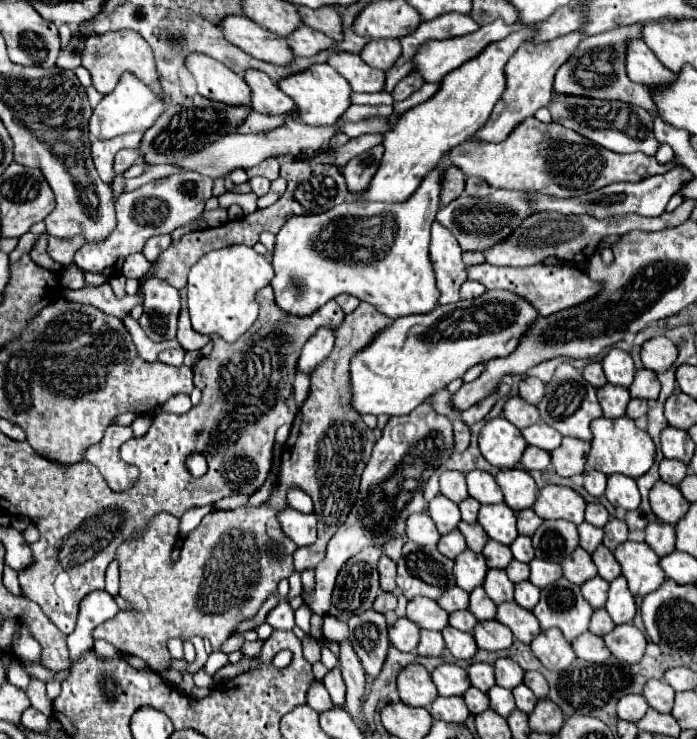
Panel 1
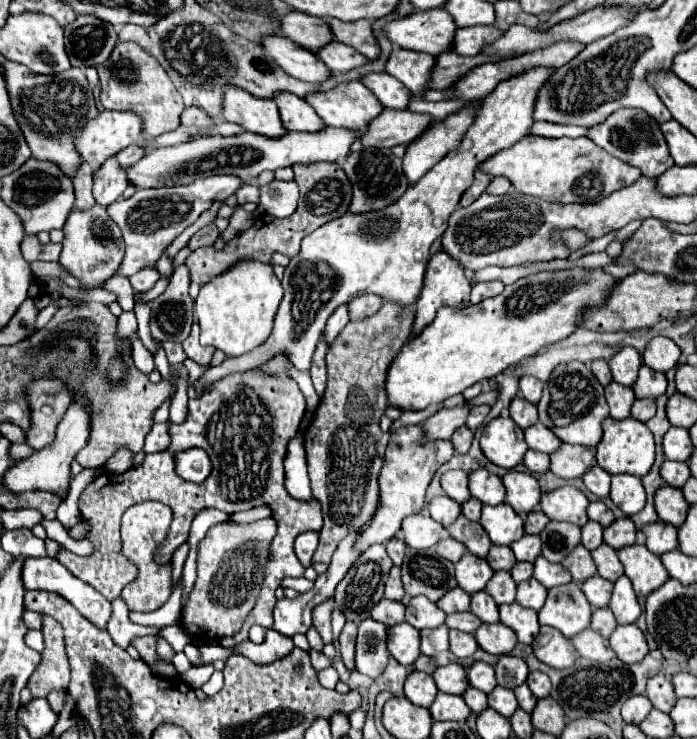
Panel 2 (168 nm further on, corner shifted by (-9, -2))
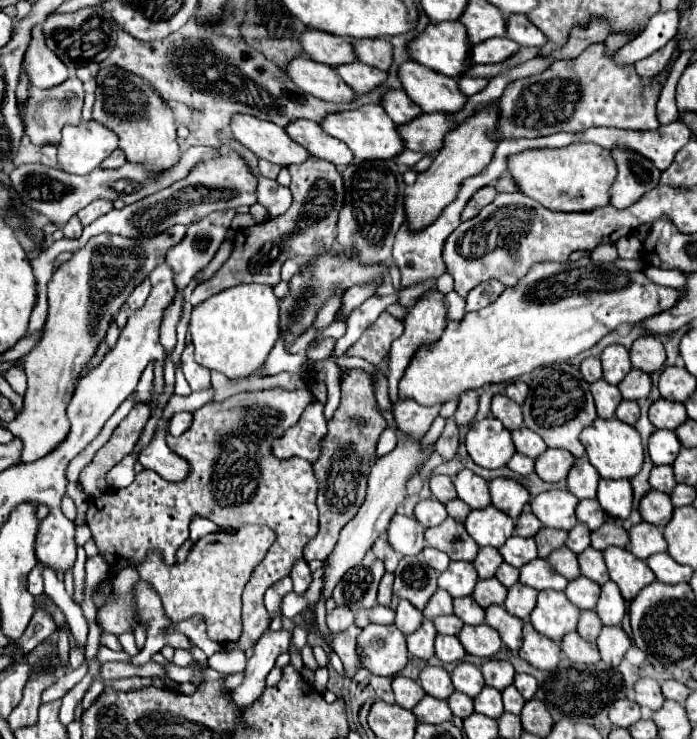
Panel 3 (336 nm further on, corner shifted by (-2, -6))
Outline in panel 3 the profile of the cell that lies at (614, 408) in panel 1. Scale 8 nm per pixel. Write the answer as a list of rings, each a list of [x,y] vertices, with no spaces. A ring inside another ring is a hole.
[[[604,379],[596,381],[590,385],[590,391],[594,395],[594,401],[596,401],[596,411],[598,411],[598,417],[602,419],[612,419],[614,413],[616,413],[616,407],[620,405],[622,401],[622,395],[618,391],[618,387],[612,387],[608,385]]]

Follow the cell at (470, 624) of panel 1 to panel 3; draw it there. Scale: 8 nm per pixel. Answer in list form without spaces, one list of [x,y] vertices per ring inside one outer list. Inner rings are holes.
[[[448,615],[448,617],[436,617],[434,619],[436,631],[442,635],[458,635],[460,629],[464,627],[464,623],[456,617],[456,615]]]

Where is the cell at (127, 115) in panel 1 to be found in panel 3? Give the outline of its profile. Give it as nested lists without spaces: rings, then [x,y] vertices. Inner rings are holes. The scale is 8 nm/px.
[[[98,121],[66,125],[58,145],[58,161],[66,173],[86,175],[118,149],[118,137]]]

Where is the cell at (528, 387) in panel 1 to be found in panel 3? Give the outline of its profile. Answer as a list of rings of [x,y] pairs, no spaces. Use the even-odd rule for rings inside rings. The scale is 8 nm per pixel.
[[[512,381],[512,383],[508,383],[508,387],[506,387],[506,395],[508,395],[512,401],[516,401],[518,405],[522,405],[524,399],[528,397],[528,385],[522,383],[522,381]]]

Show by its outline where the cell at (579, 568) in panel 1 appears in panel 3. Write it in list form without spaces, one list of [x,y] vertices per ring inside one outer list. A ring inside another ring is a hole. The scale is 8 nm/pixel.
[[[560,547],[560,549],[552,551],[550,557],[548,557],[548,561],[550,561],[550,565],[552,565],[560,575],[564,575],[568,581],[582,575],[582,573],[580,573],[580,565],[578,565],[578,557],[576,557],[568,547]]]

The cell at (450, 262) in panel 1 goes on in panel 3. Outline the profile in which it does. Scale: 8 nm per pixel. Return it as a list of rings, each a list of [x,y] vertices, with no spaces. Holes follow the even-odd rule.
[[[432,287],[428,293],[424,293],[424,295],[414,303],[414,307],[412,307],[410,313],[404,317],[402,323],[404,323],[404,333],[392,343],[392,349],[390,349],[388,385],[390,385],[390,399],[392,399],[392,401],[398,399],[398,381],[400,381],[400,377],[404,375],[404,371],[406,371],[406,367],[408,367],[412,355],[416,353],[416,349],[418,349],[420,345],[424,345],[424,343],[428,343],[428,345],[434,343],[434,341],[442,335],[442,331],[444,331],[444,327],[446,327],[446,323],[448,323],[448,309],[446,309],[444,293],[440,293],[436,287]]]

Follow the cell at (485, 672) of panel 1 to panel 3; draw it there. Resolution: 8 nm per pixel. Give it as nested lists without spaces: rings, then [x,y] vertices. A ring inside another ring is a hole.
[[[458,663],[458,667],[452,671],[452,683],[456,691],[466,693],[472,699],[484,689],[484,677],[472,663]]]

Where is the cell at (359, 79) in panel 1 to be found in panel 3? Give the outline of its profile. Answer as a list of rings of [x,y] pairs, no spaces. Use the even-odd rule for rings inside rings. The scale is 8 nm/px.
[[[402,89],[386,91],[382,97],[382,107],[390,115],[390,119],[396,121],[396,125],[408,123],[422,113],[422,109],[416,103],[412,103],[410,97]]]

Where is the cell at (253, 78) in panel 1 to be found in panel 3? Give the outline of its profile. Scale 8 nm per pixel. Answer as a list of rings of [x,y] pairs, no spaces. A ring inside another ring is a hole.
[[[300,119],[300,121],[288,123],[284,129],[296,143],[300,143],[312,155],[332,161],[336,167],[346,167],[354,159],[352,151],[346,147],[346,143],[324,133],[318,123],[312,123],[308,119]]]

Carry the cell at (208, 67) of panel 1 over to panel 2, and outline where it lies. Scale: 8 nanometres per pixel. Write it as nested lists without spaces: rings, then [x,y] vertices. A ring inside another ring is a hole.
[[[225,85],[223,117],[229,123],[241,125],[245,131],[271,139],[283,137],[287,133],[275,101],[259,101],[257,97],[251,97],[249,93],[235,89],[233,85]]]

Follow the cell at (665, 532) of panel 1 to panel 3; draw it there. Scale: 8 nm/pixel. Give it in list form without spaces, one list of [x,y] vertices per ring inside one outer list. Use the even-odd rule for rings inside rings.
[[[638,523],[630,529],[630,551],[638,557],[638,559],[648,559],[654,553],[662,553],[666,551],[666,539],[660,531],[660,527],[652,525],[652,523]]]

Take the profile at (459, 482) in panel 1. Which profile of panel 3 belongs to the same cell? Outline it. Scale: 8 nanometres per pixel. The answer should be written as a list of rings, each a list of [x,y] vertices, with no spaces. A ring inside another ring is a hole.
[[[432,475],[430,477],[430,489],[440,503],[448,503],[448,501],[456,499],[454,481],[448,475]]]

